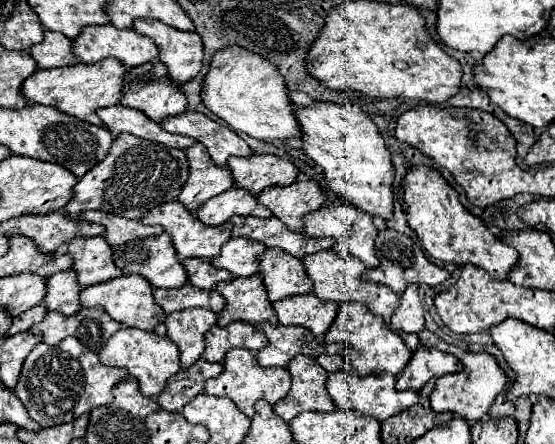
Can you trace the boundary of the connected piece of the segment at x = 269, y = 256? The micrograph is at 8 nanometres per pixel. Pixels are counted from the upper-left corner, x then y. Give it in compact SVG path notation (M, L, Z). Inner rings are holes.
M267 248L267 252L263 252L259 262L259 274L271 302L293 294L307 294L313 290L313 282L305 274L301 260L277 248Z

